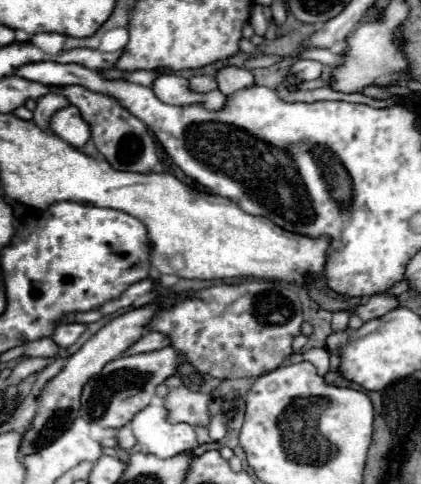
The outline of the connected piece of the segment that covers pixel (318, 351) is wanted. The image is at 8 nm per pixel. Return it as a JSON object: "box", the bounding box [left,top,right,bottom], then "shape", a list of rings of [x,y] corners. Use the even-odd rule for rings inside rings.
{"box":[289,347,329,375],"shape":[[[315,347],[315,349],[309,349],[305,353],[297,353],[297,355],[289,357],[291,363],[299,363],[299,361],[307,361],[307,359],[315,365],[319,375],[325,375],[329,371],[329,351],[327,349]]]}

